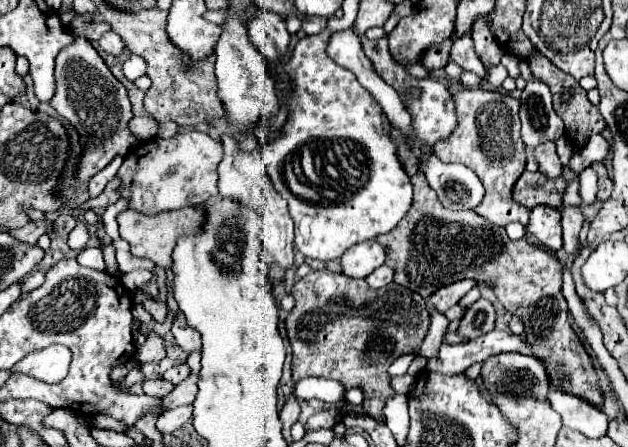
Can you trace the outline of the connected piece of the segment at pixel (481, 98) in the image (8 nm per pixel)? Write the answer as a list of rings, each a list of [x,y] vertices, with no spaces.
[[[460,90],[454,96],[458,128],[446,138],[434,144],[434,154],[442,162],[460,162],[470,166],[482,184],[486,186],[486,198],[482,206],[478,206],[478,214],[496,226],[506,226],[510,222],[520,222],[528,226],[530,208],[520,206],[512,200],[512,186],[526,166],[526,146],[520,136],[520,118],[518,108],[520,102],[510,94],[490,92],[490,90]]]

